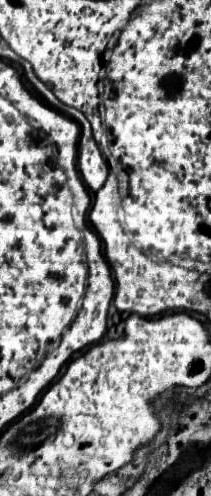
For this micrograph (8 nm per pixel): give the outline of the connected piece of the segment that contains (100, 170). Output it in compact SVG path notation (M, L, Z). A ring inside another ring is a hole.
M29 72L27 78L37 88L37 92L47 100L49 106L53 106L55 110L71 116L81 126L81 136L79 136L79 172L81 172L83 182L87 184L87 188L93 190L93 192L97 192L105 184L109 170L107 170L107 164L105 164L105 160L103 160L103 156L101 156L101 152L99 152L99 148L97 148L97 144L95 144L95 140L91 136L91 126L89 126L87 118L79 110L75 110L71 106L63 106L49 92L49 88L41 80L37 80L35 74Z

